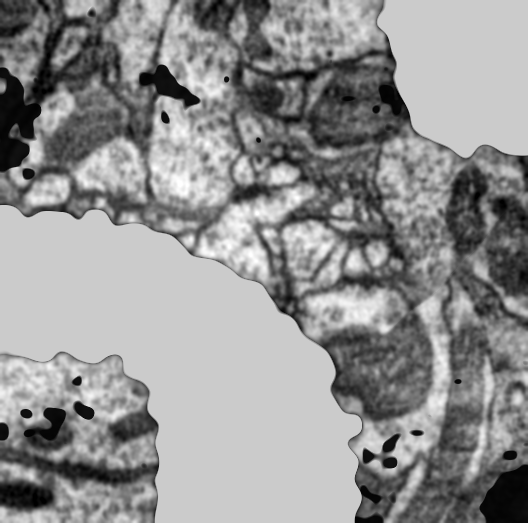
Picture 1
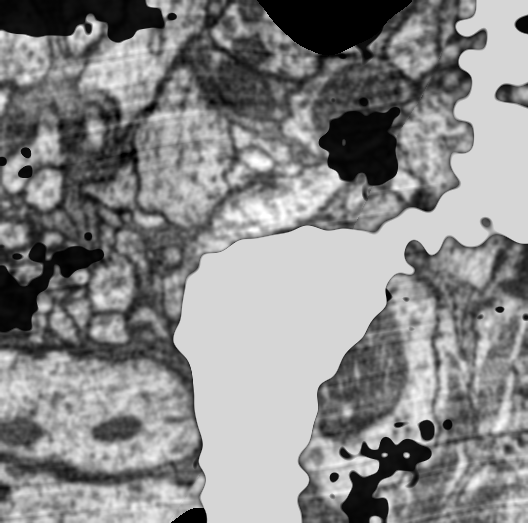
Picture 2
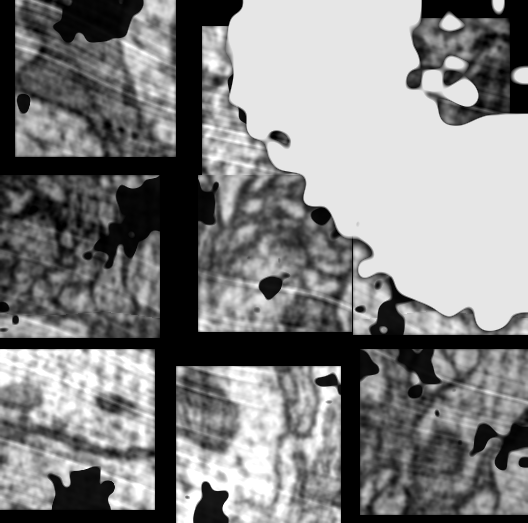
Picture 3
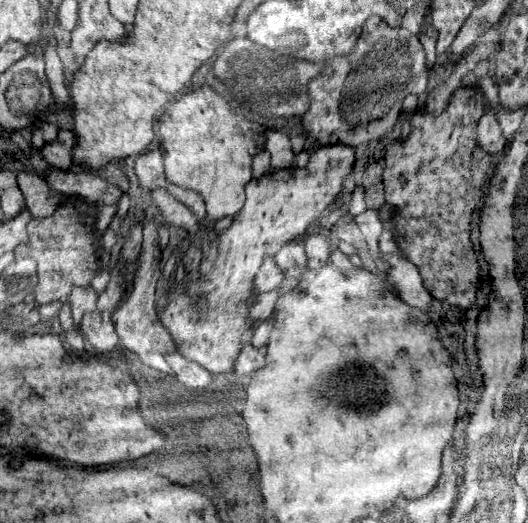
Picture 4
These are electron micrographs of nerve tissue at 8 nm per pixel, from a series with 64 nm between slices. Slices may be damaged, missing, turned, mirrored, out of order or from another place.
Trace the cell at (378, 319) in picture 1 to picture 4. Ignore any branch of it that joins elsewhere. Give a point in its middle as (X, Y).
(346, 414)

